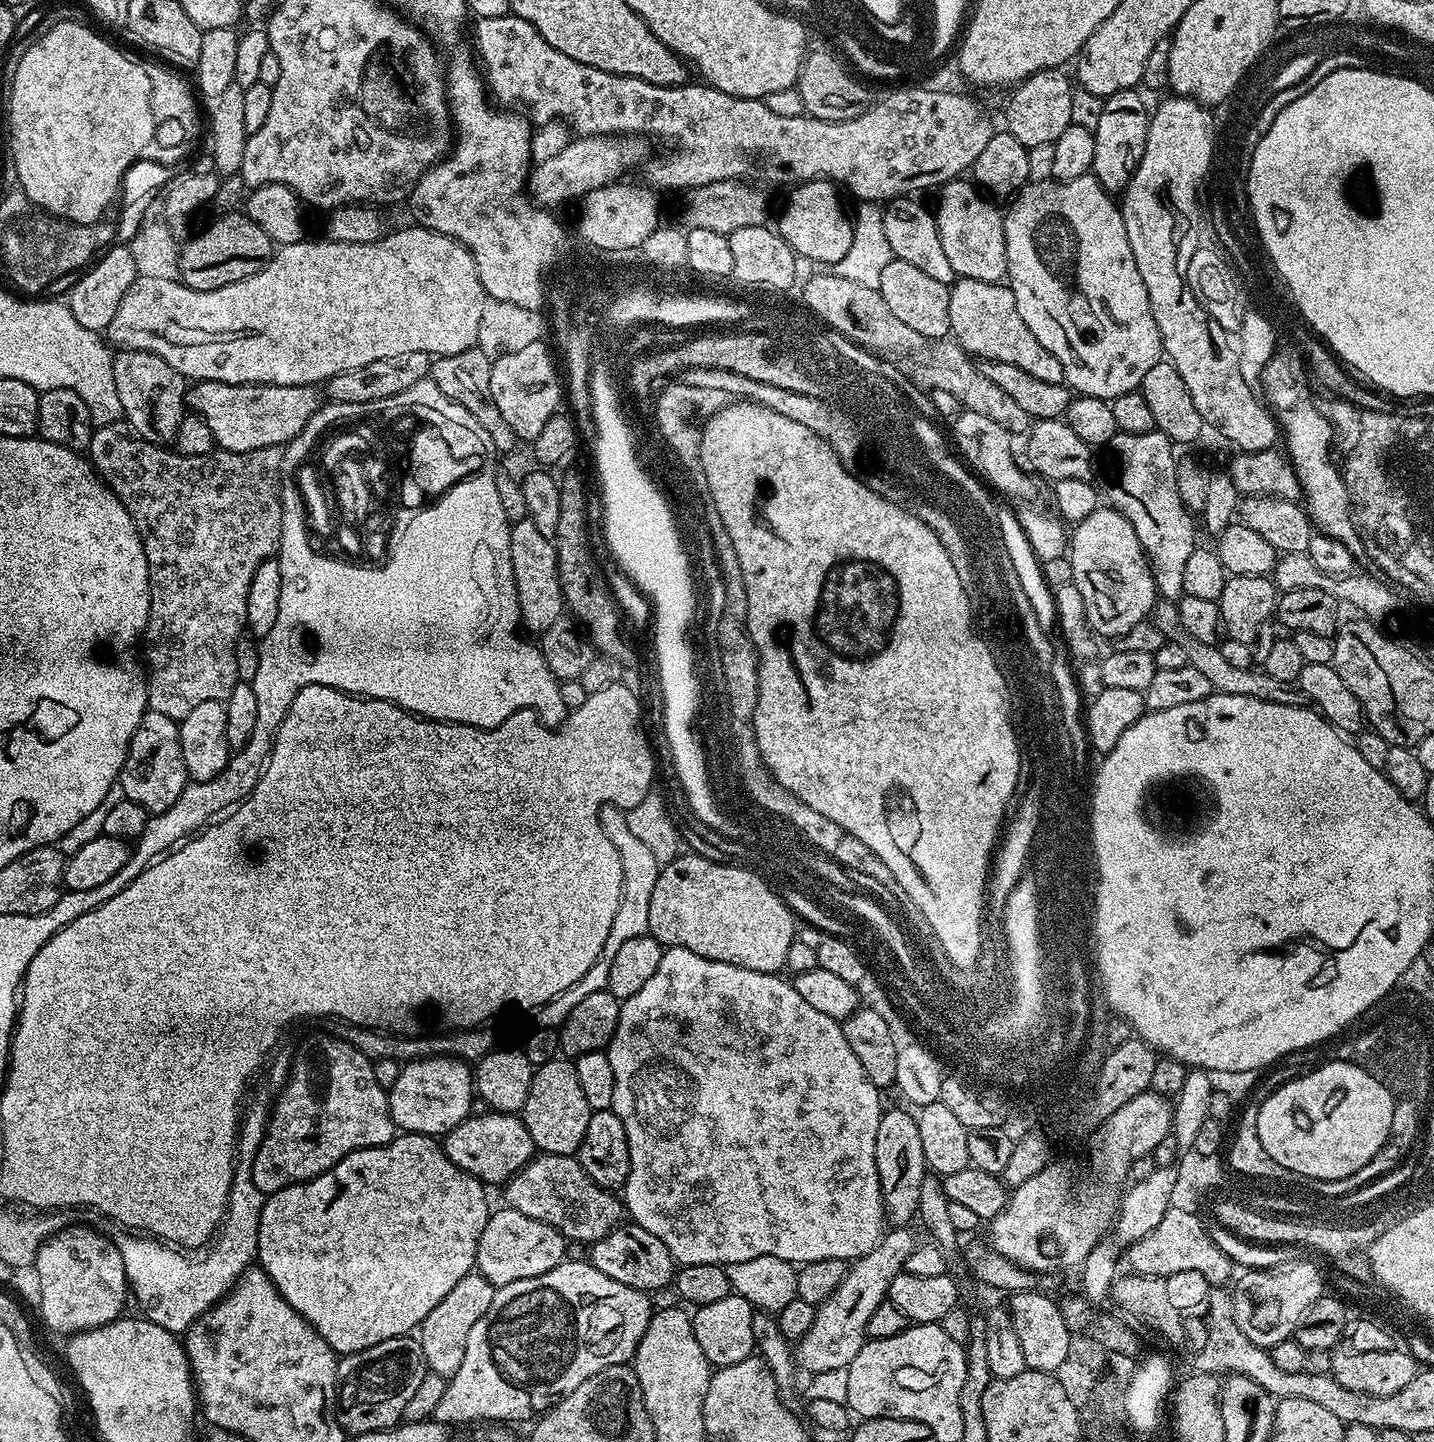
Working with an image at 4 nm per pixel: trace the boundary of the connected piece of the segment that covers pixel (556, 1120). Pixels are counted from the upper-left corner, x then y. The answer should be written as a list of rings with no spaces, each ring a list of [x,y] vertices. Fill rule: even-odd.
[[[557,1056],[533,1071],[530,1094],[520,1117],[541,1153],[575,1155],[585,1137],[587,1123],[592,1114],[593,1110],[579,1085],[577,1068],[571,1059]]]

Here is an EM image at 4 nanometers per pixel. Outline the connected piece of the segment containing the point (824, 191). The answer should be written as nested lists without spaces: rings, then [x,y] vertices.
[[[827,178],[806,180],[795,185],[780,212],[778,231],[783,240],[792,247],[797,257],[816,266],[831,266],[846,257],[852,238],[853,221],[840,205],[837,185]]]

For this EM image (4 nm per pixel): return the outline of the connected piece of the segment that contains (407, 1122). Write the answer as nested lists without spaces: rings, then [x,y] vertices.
[[[425,1056],[401,1067],[398,1082],[387,1089],[388,1109],[401,1133],[417,1132],[443,1138],[454,1126],[473,1115],[474,1072],[465,1061],[454,1056]]]

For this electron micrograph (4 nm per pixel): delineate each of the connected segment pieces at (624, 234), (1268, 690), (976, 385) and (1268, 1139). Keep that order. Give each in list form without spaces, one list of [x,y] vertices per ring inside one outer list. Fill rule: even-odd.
[[[613,182],[590,190],[579,201],[580,221],[576,228],[580,236],[592,248],[600,252],[628,252],[638,250],[656,228],[661,227],[661,193],[651,186]]]
[[[1157,599],[1153,608],[1152,619],[1162,632],[1165,641],[1181,647],[1186,653],[1188,664],[1194,666],[1196,670],[1201,671],[1209,679],[1213,691],[1242,697],[1256,697],[1260,701],[1272,701],[1278,705],[1298,705],[1300,707],[1309,705],[1308,696],[1294,682],[1281,682],[1276,678],[1271,678],[1260,668],[1233,666],[1223,657],[1217,645],[1201,642],[1198,638],[1192,637],[1182,623],[1180,607],[1175,601]]]
[[[945,338],[931,341],[927,345],[926,355],[932,359],[930,364],[932,366],[936,364],[938,370],[920,366],[920,358],[913,359],[910,364],[910,372],[913,378],[918,383],[925,384],[925,389],[947,390],[949,394],[954,394],[954,398],[958,398],[961,409],[986,414],[986,418],[994,418],[994,422],[1002,425],[1009,434],[1016,434],[1016,432],[1024,434],[1029,431],[1030,418],[1026,414],[1026,410],[1020,409],[1000,387],[994,386],[994,382],[990,382],[990,378],[986,378],[986,374],[980,372],[973,357],[969,356],[955,340]]]
[[[1344,1064],[1324,1068],[1324,1072],[1305,1071],[1262,1100],[1257,1110],[1258,1137],[1270,1157],[1307,1178],[1337,1182],[1350,1175],[1350,1168],[1352,1172],[1362,1170],[1376,1156],[1376,1148],[1388,1132],[1388,1116],[1392,1116],[1388,1092],[1376,1080],[1368,1080],[1364,1072],[1344,1068]],[[1276,1140],[1296,1140],[1296,1156],[1285,1156]]]

